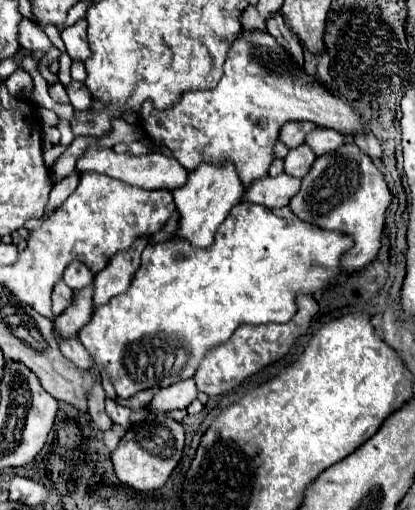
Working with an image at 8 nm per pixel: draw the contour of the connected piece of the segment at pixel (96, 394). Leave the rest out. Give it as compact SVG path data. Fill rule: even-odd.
M96 384L96 388L92 388L92 396L90 396L90 402L88 402L88 412L94 420L94 424L102 432L108 432L108 430L112 430L112 420L104 412L104 400L106 400L104 390L102 390L100 384Z

